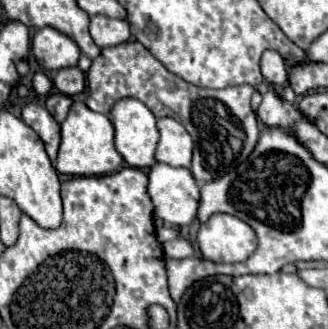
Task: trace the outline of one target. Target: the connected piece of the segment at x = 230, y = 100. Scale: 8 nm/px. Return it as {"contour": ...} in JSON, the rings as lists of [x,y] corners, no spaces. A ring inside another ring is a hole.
{"contour":[[[124,42],[114,48],[102,48],[100,56],[92,60],[86,78],[90,88],[86,106],[94,112],[108,114],[116,100],[136,98],[144,102],[156,118],[178,118],[194,140],[190,172],[200,186],[228,174],[238,164],[242,164],[258,142],[258,120],[250,108],[250,98],[254,94],[252,86],[242,84],[222,90],[192,86],[168,72],[162,62],[158,62],[140,42]]]}

